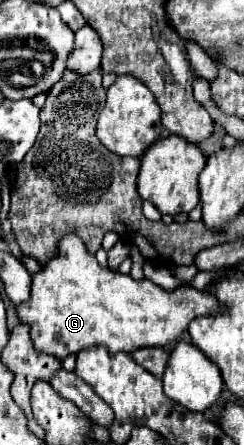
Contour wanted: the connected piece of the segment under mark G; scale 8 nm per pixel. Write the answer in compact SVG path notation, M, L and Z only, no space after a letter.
M66 236L58 242L58 256L50 260L38 274L32 274L32 296L30 302L20 304L18 316L20 322L30 324L32 328L32 344L34 350L52 354L56 358L66 358L68 354L78 354L86 346L106 346L110 354L128 352L132 354L138 348L146 346L162 346L174 344L180 340L182 332L188 330L190 320L198 316L216 316L222 312L222 304L216 300L212 292L196 290L192 286L178 286L174 290L166 290L154 284L148 278L134 280L132 276L124 276L116 270L100 268L96 258L86 252L84 242L78 236Z

